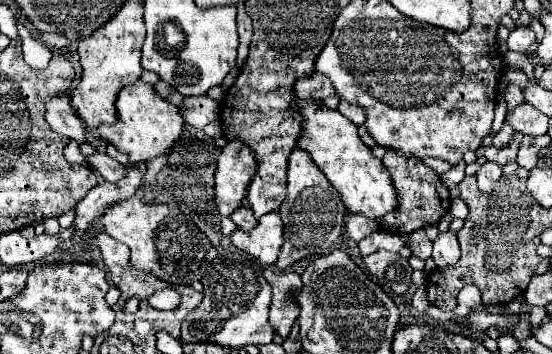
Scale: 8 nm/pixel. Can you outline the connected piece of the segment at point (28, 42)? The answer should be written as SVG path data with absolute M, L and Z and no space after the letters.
M18 23L18 31L22 37L24 61L32 67L46 67L52 59L52 51L48 47L44 47L44 43L38 37L34 37L32 31L24 23Z

